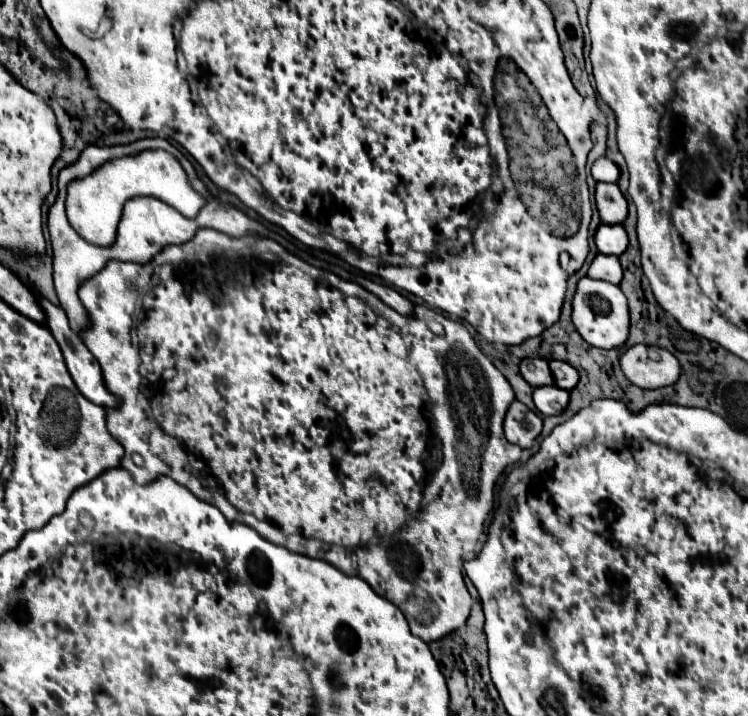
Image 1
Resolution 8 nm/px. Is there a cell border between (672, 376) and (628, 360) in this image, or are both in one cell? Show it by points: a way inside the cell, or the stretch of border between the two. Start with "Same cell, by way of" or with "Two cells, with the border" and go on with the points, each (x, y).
Same cell, by way of (629, 362)

